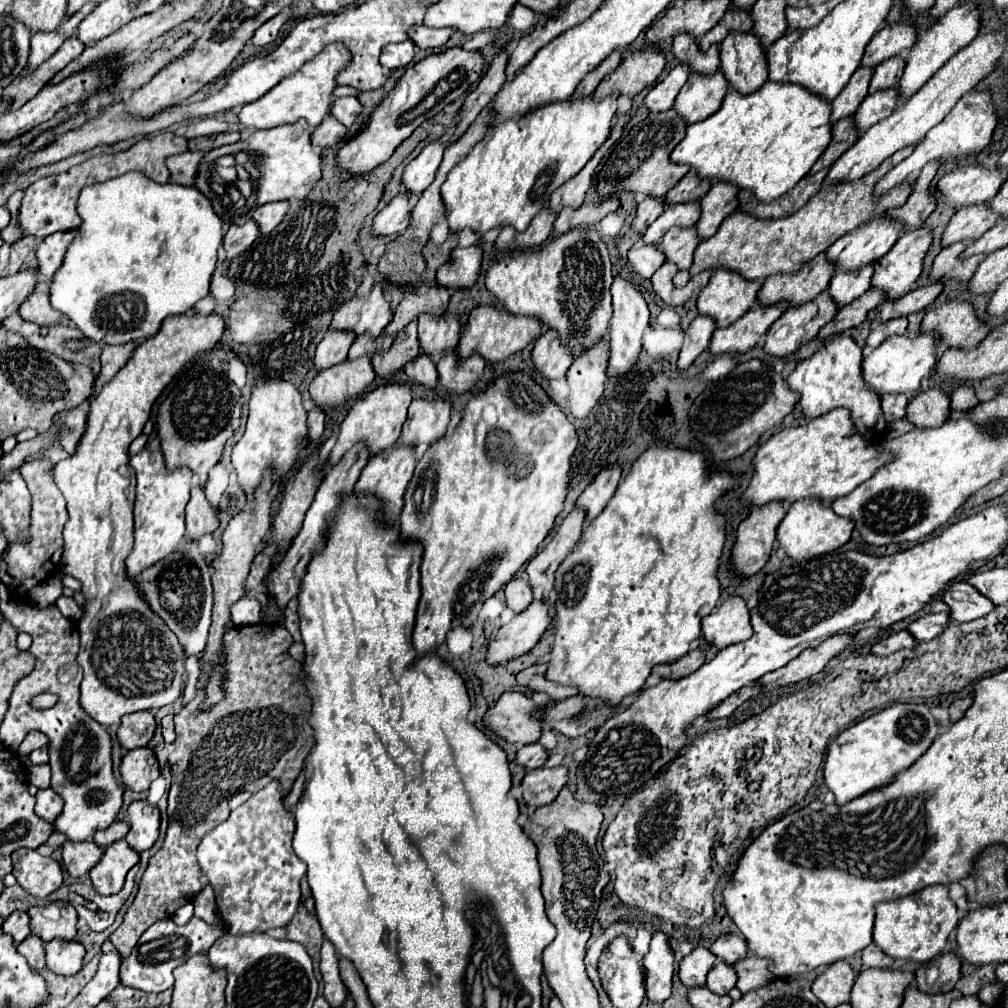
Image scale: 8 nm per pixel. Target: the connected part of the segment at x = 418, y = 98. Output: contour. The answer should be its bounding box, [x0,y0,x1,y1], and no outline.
[336,46,484,174]

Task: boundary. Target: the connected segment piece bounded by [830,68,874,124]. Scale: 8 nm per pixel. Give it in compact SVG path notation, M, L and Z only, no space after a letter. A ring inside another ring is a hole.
M858 68L850 82L846 84L846 88L836 96L836 100L832 102L832 124L836 124L842 118L854 116L854 112L858 110L860 102L866 98L868 94L868 84L872 78L872 68Z

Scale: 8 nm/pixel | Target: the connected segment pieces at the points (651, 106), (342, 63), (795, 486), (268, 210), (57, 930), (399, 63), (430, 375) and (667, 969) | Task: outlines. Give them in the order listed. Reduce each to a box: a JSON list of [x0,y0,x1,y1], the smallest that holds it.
[[644,64,690,112],[238,44,352,130],[740,408,888,506],[254,202,290,234],[30,902,76,940],[380,40,416,68],[404,354,438,390],[644,932,674,1004]]

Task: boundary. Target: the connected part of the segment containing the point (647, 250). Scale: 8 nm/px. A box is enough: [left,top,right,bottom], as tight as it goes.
[628,246,664,280]

